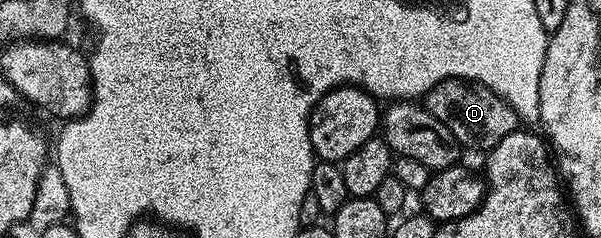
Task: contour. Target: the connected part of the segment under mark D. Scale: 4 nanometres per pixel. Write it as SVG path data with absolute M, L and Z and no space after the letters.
M445 79L424 95L426 112L440 121L463 148L475 147L485 152L494 147L508 133L519 130L520 117L492 89L468 79Z

